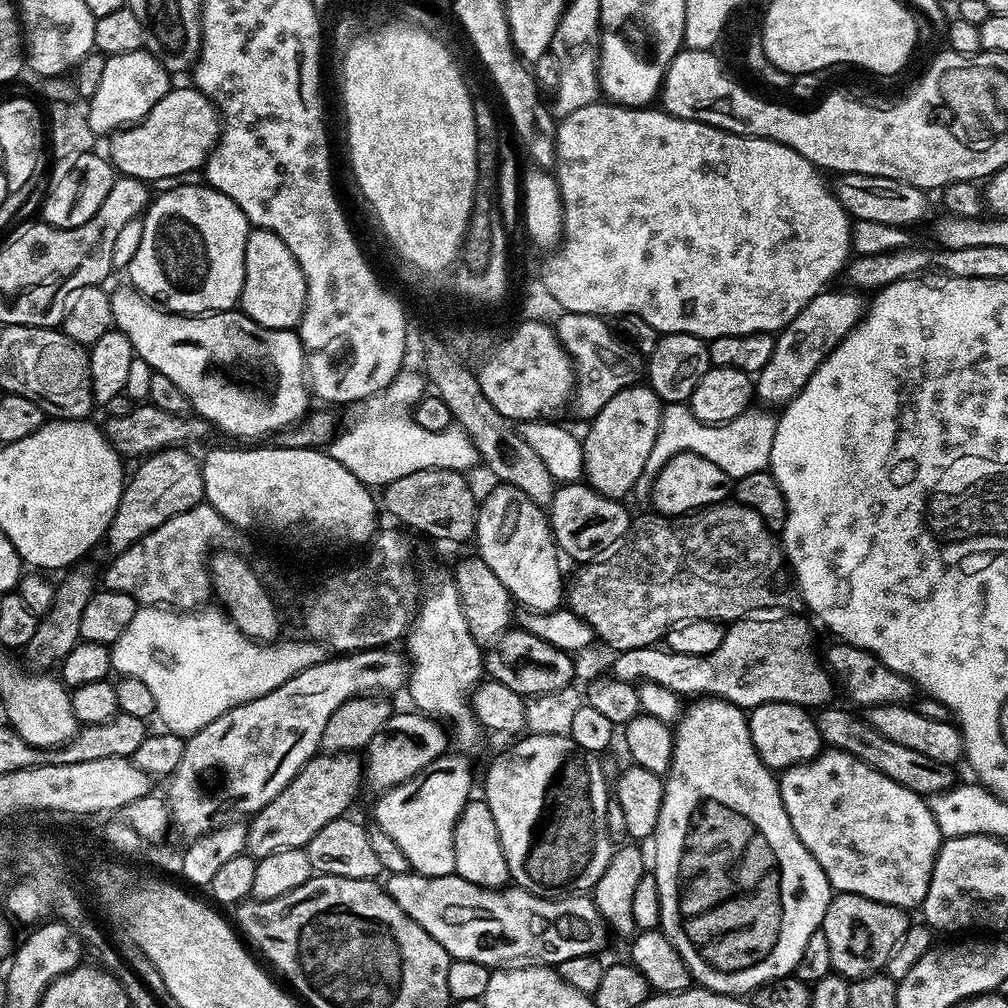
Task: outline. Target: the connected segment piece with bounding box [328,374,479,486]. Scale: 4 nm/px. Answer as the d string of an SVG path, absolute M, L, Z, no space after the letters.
M396 376L383 392L351 405L348 410L348 432L341 431L328 446L328 453L334 460L367 486L387 486L418 470L453 469L468 472L479 463L476 447L469 434L459 425L451 424L442 431L430 432L417 424L410 406L408 410L412 388L406 376Z

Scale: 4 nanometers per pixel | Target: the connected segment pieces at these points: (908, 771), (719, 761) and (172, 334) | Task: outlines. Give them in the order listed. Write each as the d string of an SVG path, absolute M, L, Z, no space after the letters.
M825 706L814 716L820 731L820 739L827 747L854 754L854 758L874 766L874 770L886 774L886 778L894 778L894 782L914 790L925 798L935 792L944 792L957 783L957 769L953 765L934 762L934 758L926 758L926 754L910 750L910 746L898 746L898 742L890 742L890 738L885 738L874 725L868 723L867 719L860 717L859 720L854 713L836 707Z
M700 698L689 703L684 709L674 728L676 741L672 765L667 770L664 780L664 797L662 810L658 814L658 826L654 833L656 840L656 869L654 875L658 882L658 898L660 899L660 928L670 938L674 950L686 962L693 981L701 988L708 988L723 996L747 997L749 994L783 976L791 976L798 966L798 958L802 958L802 950L806 950L806 942L810 942L810 934L821 931L826 914L826 906L832 900L834 889L828 883L822 866L802 846L798 834L794 834L794 826L790 826L790 818L786 814L786 806L780 797L780 785L773 769L762 762L758 750L754 750L754 742L750 738L750 726L745 709L734 706L725 700Z
M131 286L120 288L117 292L111 293L113 306L113 325L120 329L122 334L128 336L132 343L133 350L137 357L145 359L152 367L153 372L158 374L166 374L166 378L170 378L170 382L174 382L174 386L178 386L178 390L182 390L182 394L186 394L186 398L190 398L192 403L192 412L201 416L203 420L208 421L213 429L221 428L228 436L241 436L241 441L256 442L259 436L272 436L297 425L310 411L310 389L306 383L306 369L304 366L304 347L300 344L299 335L295 331L286 328L267 328L258 322L254 322L250 317L245 316L239 310L229 310L226 312L214 312L211 314L181 314L178 312L169 312L163 307L157 306L147 296L136 291Z

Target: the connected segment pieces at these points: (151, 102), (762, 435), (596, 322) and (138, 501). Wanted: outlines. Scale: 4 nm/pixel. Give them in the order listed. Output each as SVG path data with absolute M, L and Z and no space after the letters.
M141 50L107 57L106 70L102 74L98 91L86 104L90 130L94 130L97 137L104 138L127 125L136 124L142 117L148 116L153 106L168 93L168 80L170 73L151 51Z
M687 403L664 404L660 409L658 434L650 450L650 458L646 458L644 471L649 477L656 477L660 467L679 452L693 452L702 458L710 458L710 462L714 462L714 466L718 466L718 470L725 472L733 481L741 480L746 474L765 471L774 446L777 421L777 417L768 412L771 411L752 406L724 424L701 424Z
M564 312L560 321L555 321L556 337L560 344L568 352L576 370L576 386L574 389L574 408L576 412L585 418L596 416L618 394L618 390L626 390L631 384L637 383L642 376L642 357L640 353L633 350L613 329L607 319L582 314L581 312Z
M184 446L163 448L161 452L154 452L151 456L143 457L138 472L127 477L124 493L118 502L118 510L114 514L106 533L106 545L108 544L112 554L124 552L131 544L138 542L143 536L150 534L158 526L162 526L162 522L166 522L172 516L177 516L186 510L190 510L205 499L201 461L197 457L192 457L188 452L191 451Z

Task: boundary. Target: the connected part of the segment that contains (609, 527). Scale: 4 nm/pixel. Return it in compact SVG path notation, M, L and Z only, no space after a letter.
M587 482L561 483L554 498L546 506L552 537L565 557L577 560L577 565L590 564L617 547L620 539L629 535L634 516L624 509L625 505L614 498L598 494Z

